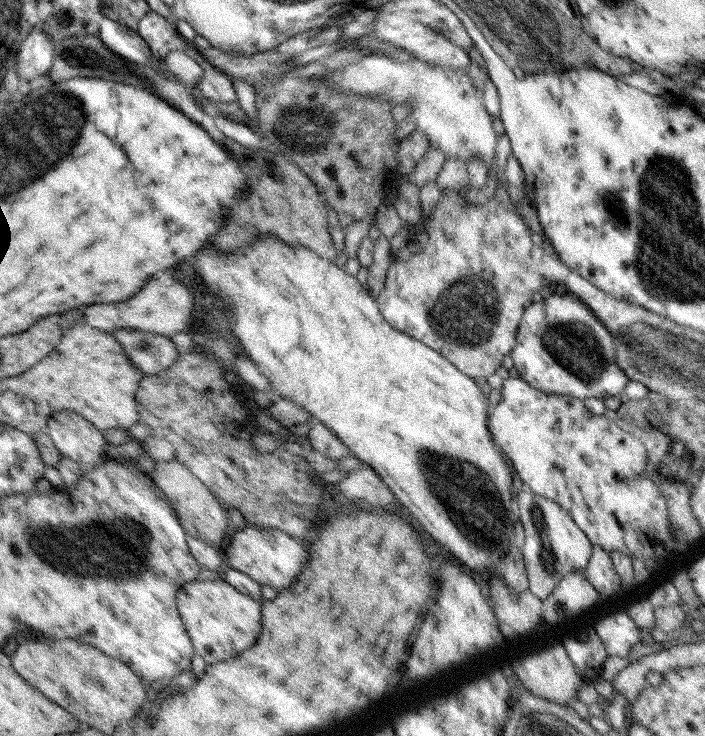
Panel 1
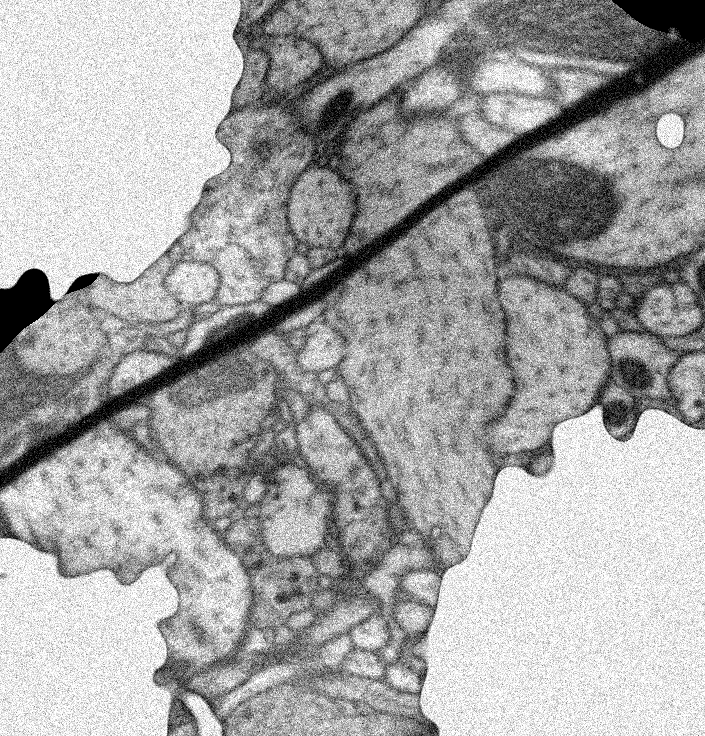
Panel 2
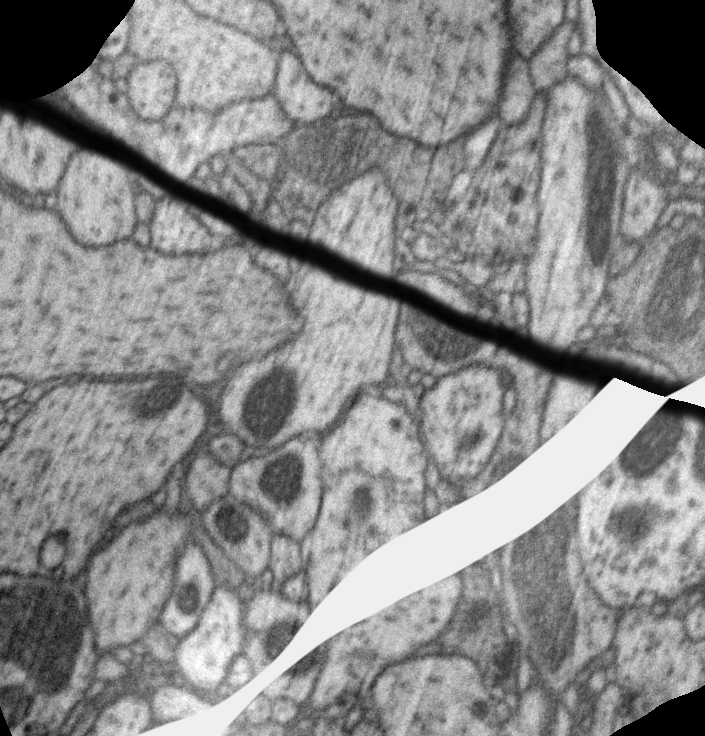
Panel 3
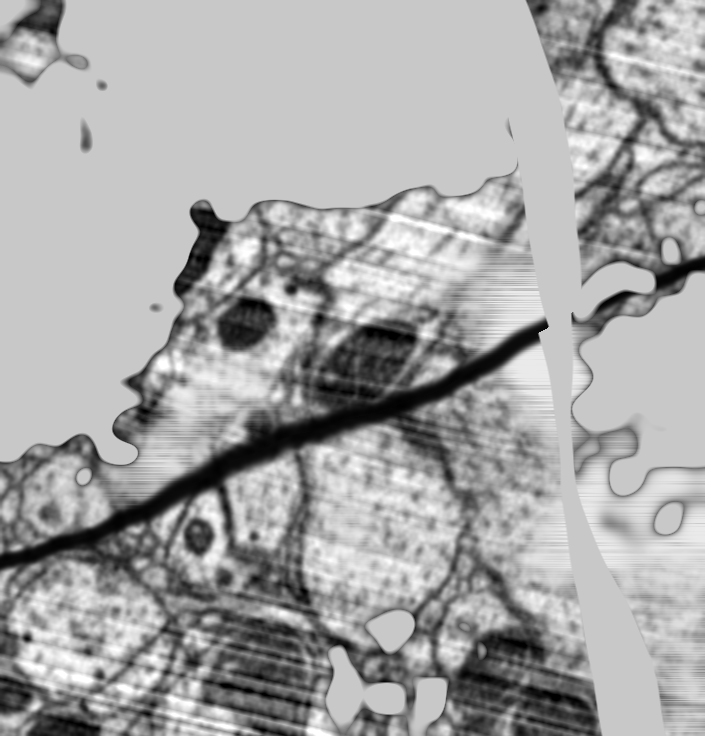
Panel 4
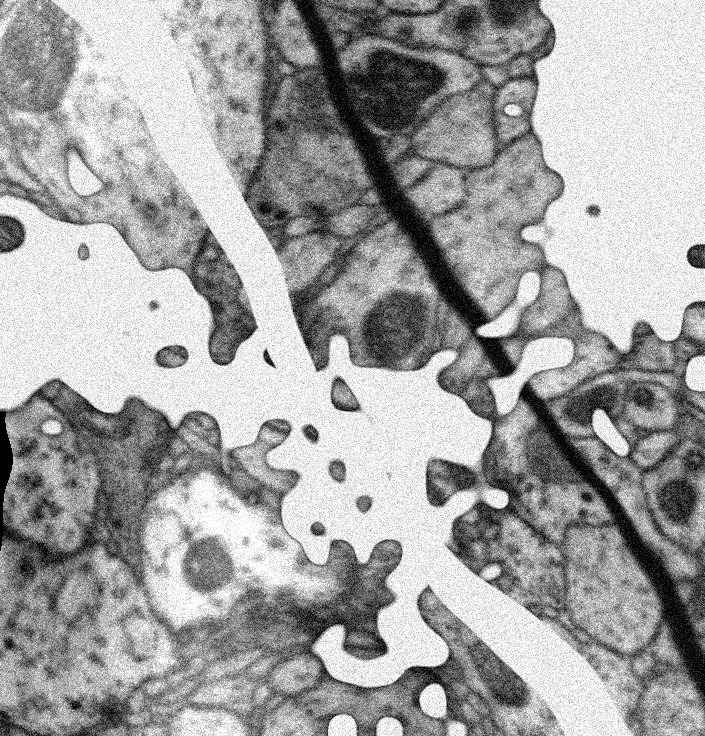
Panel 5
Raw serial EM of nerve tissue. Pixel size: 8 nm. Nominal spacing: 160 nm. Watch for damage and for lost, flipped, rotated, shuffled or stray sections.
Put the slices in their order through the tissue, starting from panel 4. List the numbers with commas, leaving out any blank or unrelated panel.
4, 1, 3, 5, 2

